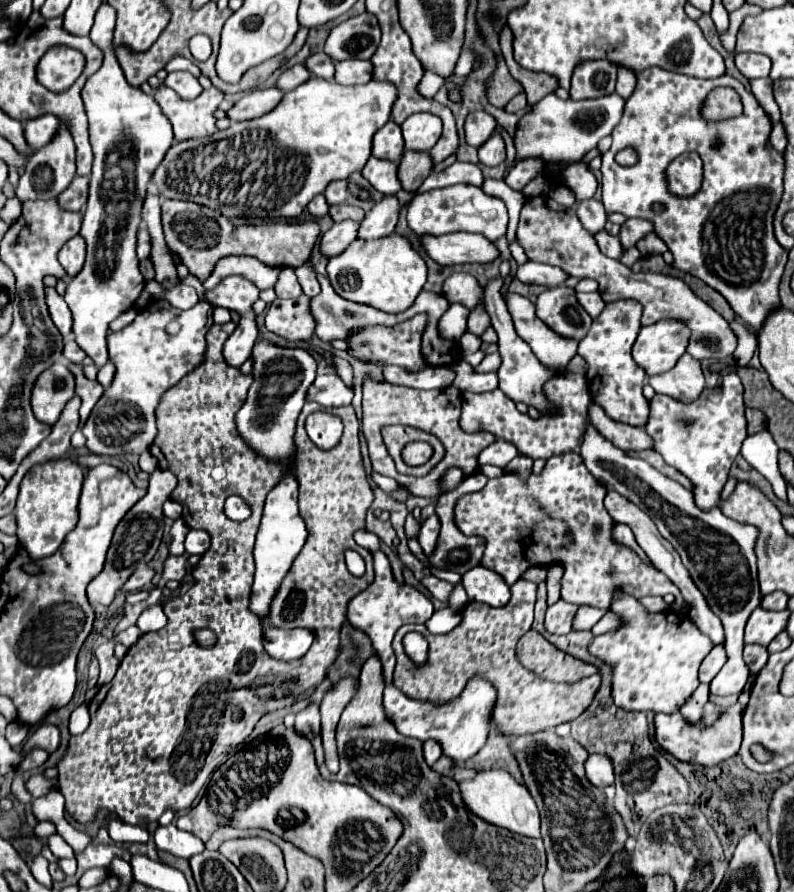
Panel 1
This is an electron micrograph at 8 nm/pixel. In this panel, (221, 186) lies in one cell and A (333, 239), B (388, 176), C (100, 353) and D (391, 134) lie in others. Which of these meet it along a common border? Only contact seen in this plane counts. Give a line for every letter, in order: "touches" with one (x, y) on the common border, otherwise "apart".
A: apart
B: touches (365, 163)
C: touches (160, 162)
D: touches (375, 133)

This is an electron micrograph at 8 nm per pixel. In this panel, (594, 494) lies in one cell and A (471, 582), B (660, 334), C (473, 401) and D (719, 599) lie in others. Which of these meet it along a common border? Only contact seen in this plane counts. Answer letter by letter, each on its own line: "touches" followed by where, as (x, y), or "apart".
A: touches (496, 572)
B: apart
C: touches (561, 453)
D: touches (590, 472)

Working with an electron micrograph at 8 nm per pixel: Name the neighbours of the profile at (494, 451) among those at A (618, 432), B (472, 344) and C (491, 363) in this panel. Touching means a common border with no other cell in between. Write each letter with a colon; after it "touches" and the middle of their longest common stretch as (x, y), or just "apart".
A: apart
B: apart
C: apart

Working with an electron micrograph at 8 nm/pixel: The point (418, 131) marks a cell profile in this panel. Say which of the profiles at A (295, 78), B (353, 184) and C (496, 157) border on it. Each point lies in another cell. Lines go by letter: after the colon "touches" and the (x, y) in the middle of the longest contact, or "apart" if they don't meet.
A: apart
B: apart
C: apart

